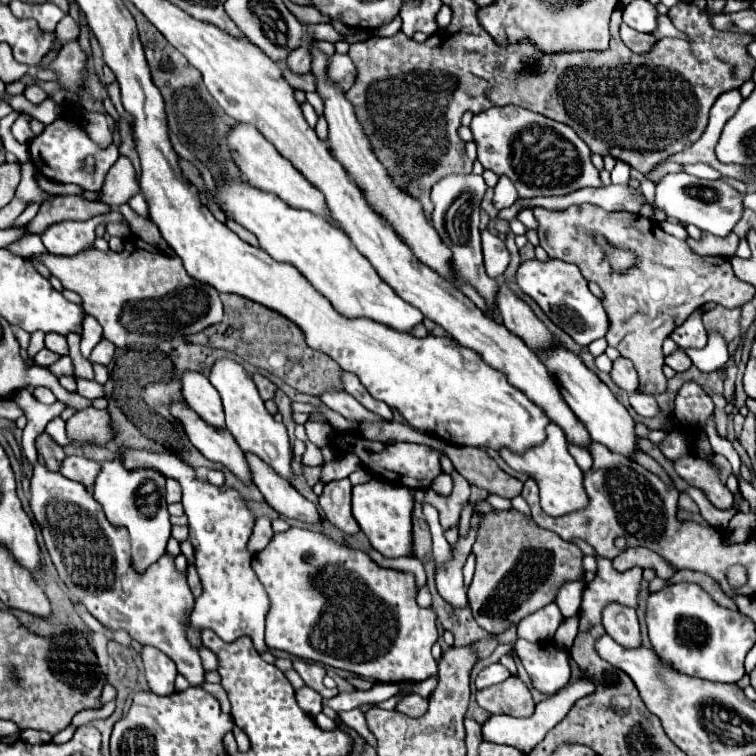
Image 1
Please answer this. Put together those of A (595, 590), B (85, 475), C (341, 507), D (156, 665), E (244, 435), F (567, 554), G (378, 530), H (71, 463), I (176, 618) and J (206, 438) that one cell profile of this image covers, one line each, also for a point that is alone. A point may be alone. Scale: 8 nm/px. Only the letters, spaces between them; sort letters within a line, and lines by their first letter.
A
B H
C
D
E
F
G
I
J

